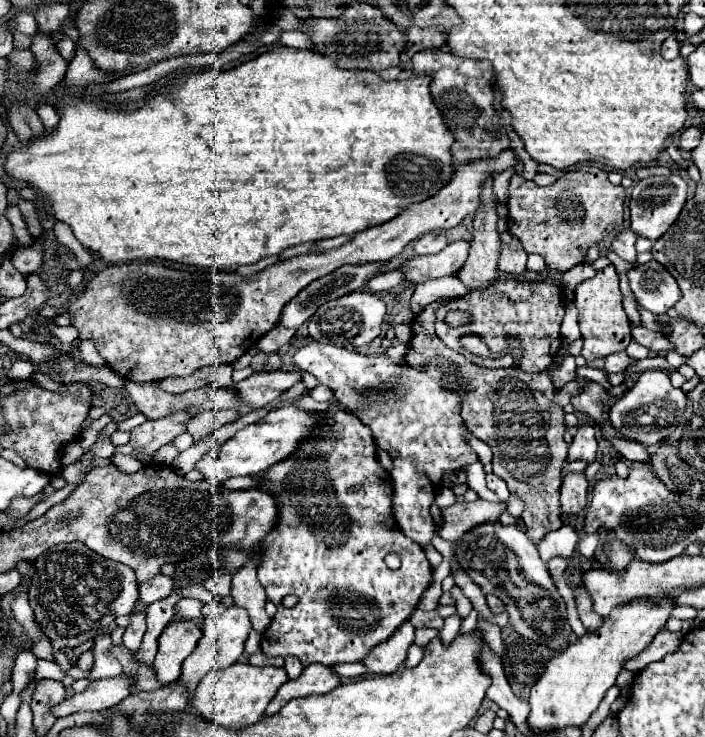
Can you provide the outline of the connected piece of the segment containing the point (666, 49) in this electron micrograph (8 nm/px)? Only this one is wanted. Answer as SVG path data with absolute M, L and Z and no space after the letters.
M674 33L664 41L661 53L666 60L674 60L680 56L680 44Z

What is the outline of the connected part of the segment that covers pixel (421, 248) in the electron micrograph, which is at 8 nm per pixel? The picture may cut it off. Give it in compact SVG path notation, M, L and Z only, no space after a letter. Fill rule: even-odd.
M428 233L414 243L414 251L416 255L430 255L430 253L442 251L446 245L448 245L448 240L444 234Z

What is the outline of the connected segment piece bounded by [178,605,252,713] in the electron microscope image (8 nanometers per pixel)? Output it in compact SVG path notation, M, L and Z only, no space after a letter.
M232 605L228 607L222 615L216 617L206 617L206 625L204 625L204 635L198 641L196 653L192 653L192 657L188 657L188 661L184 661L182 665L182 673L178 683L186 687L188 691L188 709L186 713L194 713L194 691L198 687L198 683L212 671L212 669L226 669L232 663L238 661L238 657L242 655L242 645L248 637L252 627L249 615L244 609Z

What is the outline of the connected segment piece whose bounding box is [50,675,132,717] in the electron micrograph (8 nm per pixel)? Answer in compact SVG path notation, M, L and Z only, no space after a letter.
M126 675L116 679L92 681L84 693L74 693L72 697L66 697L50 711L54 717L72 715L76 711L102 711L120 703L124 697L128 697L130 685L132 685L132 679L128 679Z

